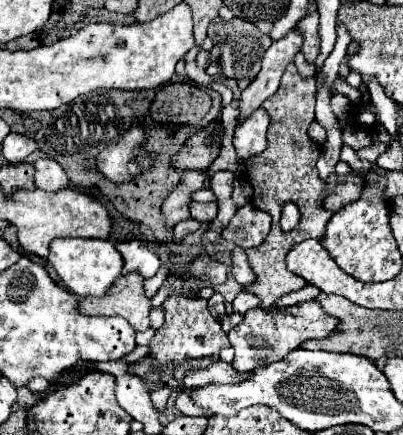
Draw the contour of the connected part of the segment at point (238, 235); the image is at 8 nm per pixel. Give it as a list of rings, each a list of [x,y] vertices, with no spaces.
[[[251,203],[237,209],[221,237],[239,247],[257,247],[271,229],[271,215],[253,207]]]

